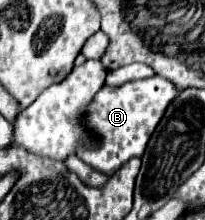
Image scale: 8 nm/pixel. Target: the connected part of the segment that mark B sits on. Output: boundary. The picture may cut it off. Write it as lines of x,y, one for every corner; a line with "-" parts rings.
151,76
145,80
133,80
127,82
123,86
103,86
97,96
93,98
91,106
87,108
87,116
85,116
85,126
99,134
103,138
103,144
97,150
85,150
79,148
77,156
89,164
93,170
105,174
105,176
113,176
127,160
131,158
141,158
145,152
145,146
155,130
155,126
159,124
165,108
169,106
169,102
177,96
177,88
175,84
167,82
161,76

